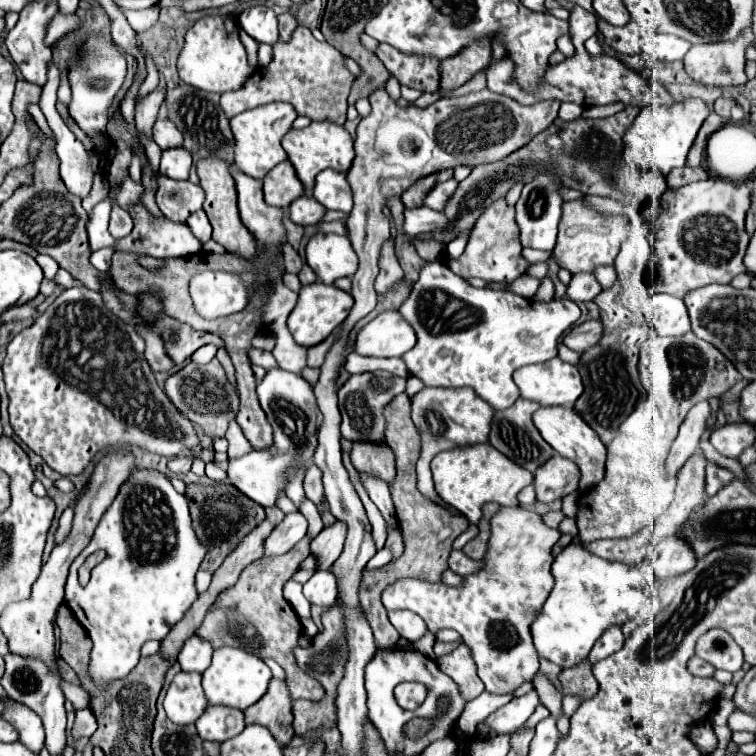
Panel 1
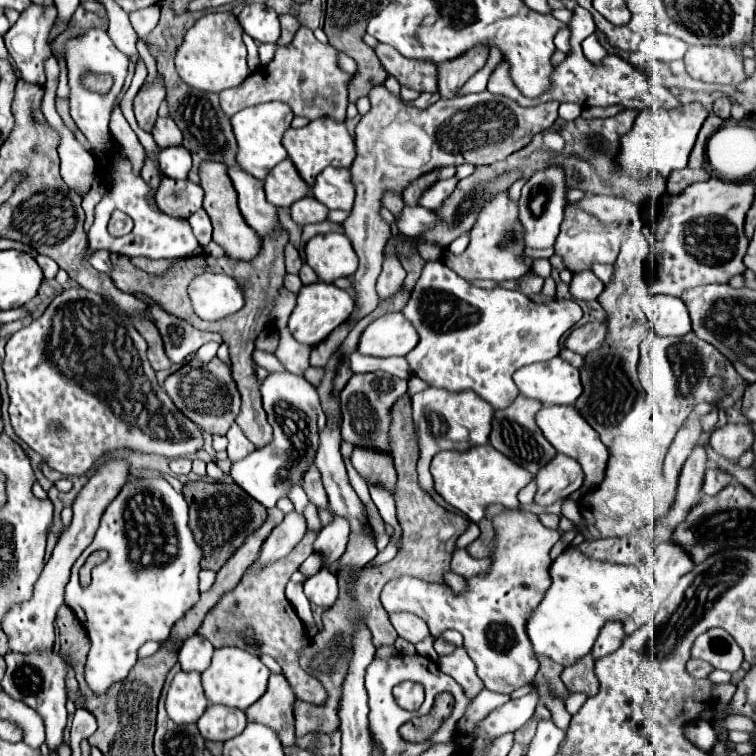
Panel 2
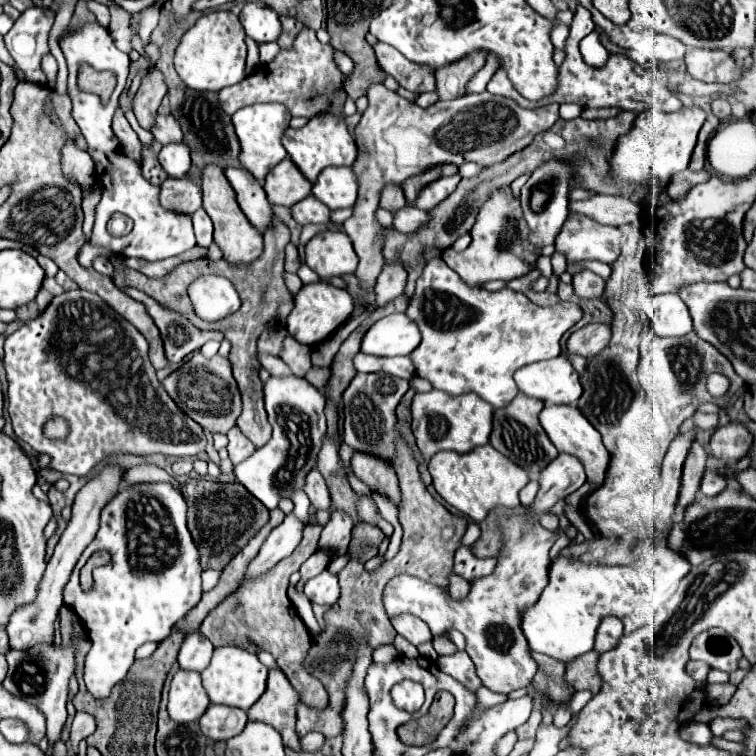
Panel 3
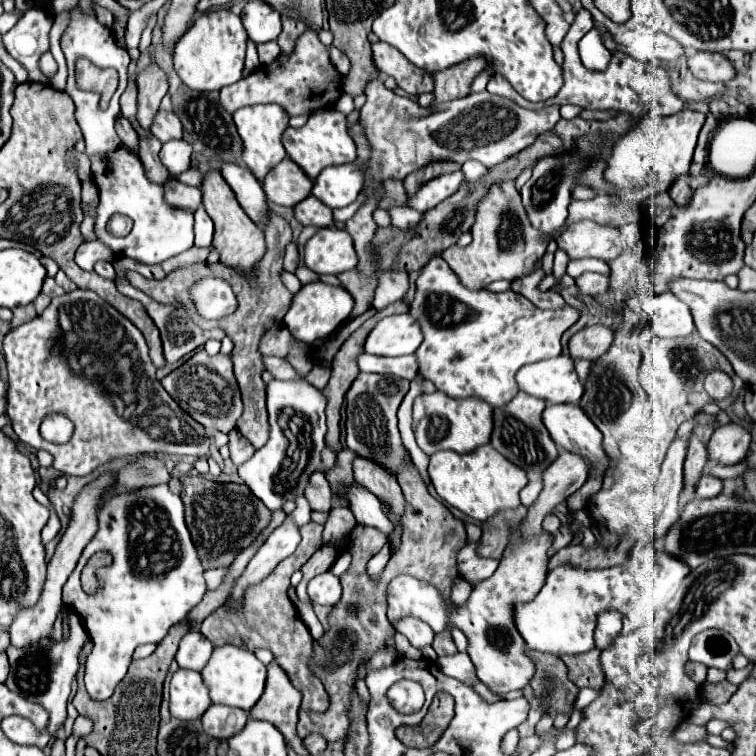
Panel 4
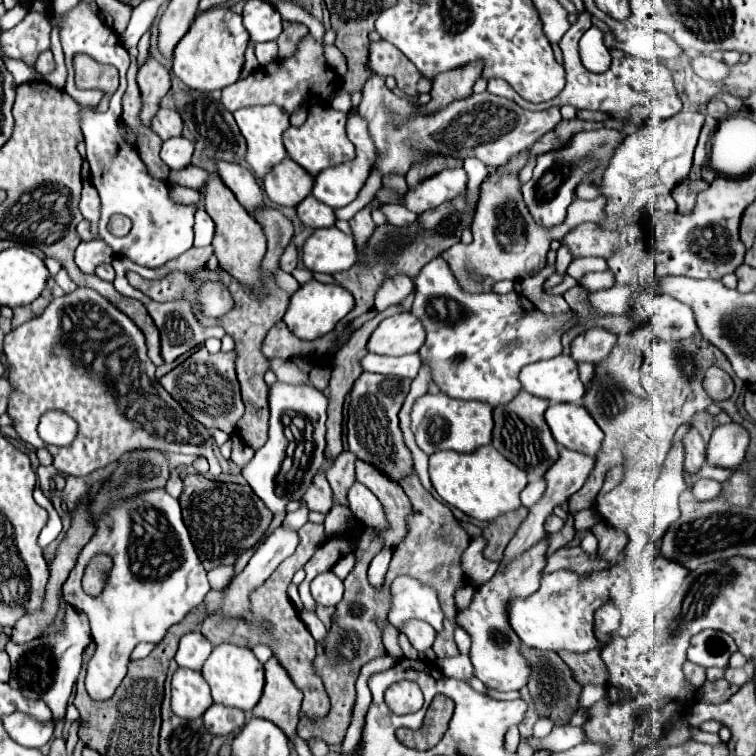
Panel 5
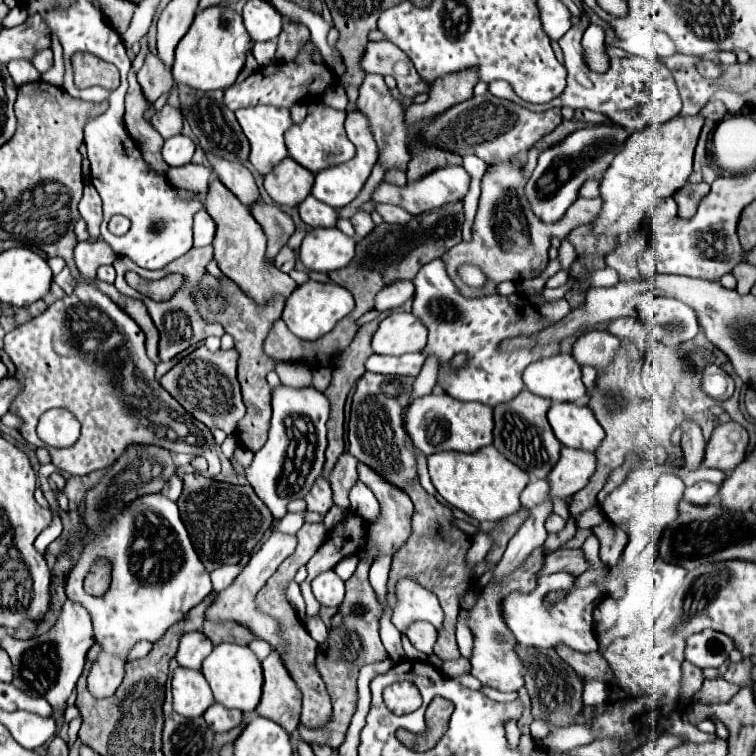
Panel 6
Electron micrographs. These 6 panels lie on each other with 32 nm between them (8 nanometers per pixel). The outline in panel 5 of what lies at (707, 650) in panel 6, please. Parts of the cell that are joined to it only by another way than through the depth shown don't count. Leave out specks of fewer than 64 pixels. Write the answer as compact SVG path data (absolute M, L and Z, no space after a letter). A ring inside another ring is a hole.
M704 630L696 634L688 648L688 660L704 668L726 668L730 656L738 650L734 638L720 630Z

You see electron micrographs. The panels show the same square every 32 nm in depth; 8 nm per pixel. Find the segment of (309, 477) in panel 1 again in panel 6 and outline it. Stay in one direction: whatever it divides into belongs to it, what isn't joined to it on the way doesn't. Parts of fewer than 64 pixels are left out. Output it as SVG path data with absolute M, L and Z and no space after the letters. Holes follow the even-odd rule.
M318 476L314 486L310 488L310 492L304 496L304 500L306 500L310 512L318 512L318 514L324 516L330 510L330 506L334 504L328 480L324 476Z

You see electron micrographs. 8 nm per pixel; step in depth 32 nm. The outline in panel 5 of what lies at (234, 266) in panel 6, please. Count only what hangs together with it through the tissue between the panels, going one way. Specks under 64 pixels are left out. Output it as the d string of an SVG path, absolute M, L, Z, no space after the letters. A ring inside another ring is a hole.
M214 172L208 176L204 186L204 208L216 224L214 232L214 254L218 256L220 266L224 266L236 280L244 280L244 284L260 284L260 260L266 254L266 236L262 226L238 204L232 190L222 182L222 178ZM278 270L276 272L276 284L280 284L280 288L284 288L290 294L294 294L300 288L300 284L296 282L296 278L292 274L284 272L284 270Z

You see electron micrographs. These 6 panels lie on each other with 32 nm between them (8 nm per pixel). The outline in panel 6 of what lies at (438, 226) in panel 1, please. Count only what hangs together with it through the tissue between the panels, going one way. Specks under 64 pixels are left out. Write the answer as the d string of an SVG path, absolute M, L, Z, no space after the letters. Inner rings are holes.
M376 204L376 210L388 224L408 224L412 220L410 212L406 212L400 206L394 206L394 204Z

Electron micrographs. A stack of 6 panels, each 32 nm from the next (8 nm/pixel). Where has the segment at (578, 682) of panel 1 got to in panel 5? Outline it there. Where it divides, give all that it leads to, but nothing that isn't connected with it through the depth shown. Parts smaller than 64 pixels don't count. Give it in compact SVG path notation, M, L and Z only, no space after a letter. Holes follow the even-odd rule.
M590 650L586 654L572 654L572 652L560 652L560 658L568 664L572 670L572 676L578 684L606 684L608 673L604 668L604 662L600 660L600 650Z

